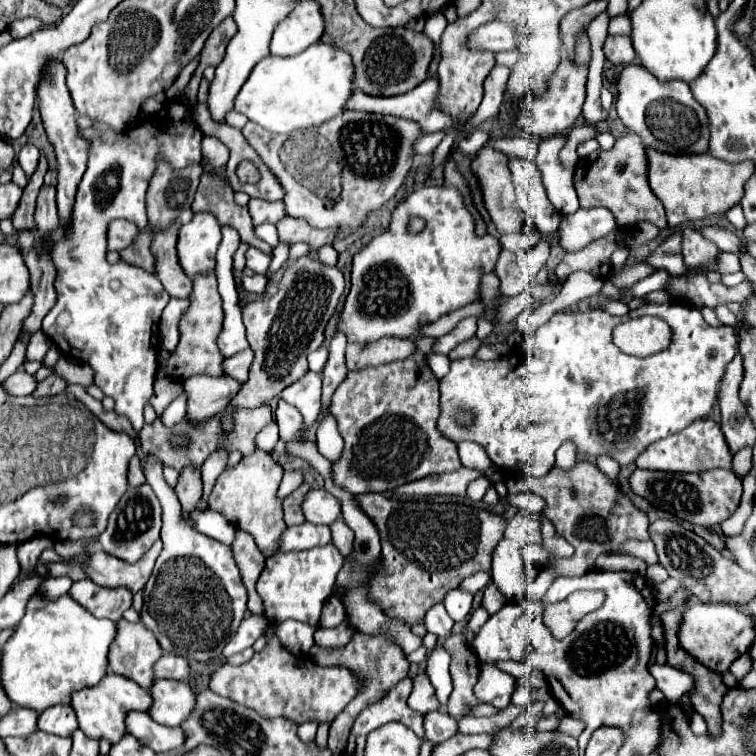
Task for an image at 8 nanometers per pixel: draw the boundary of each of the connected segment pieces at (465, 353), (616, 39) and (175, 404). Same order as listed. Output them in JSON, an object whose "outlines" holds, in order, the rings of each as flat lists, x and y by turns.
{"outlines":[[[471,338,467,340,467,342,463,342,463,344,459,344,458,346,456,346,449,353,449,359,453,361,474,356,480,345,481,341,479,341,478,338]],[[609,34,603,44,603,52,605,52,605,58,613,66,627,66,635,58,635,50,631,46,629,36,611,36]],[[181,394,163,410,161,420,167,422,169,426,175,426,185,414,187,414,187,394]]]}

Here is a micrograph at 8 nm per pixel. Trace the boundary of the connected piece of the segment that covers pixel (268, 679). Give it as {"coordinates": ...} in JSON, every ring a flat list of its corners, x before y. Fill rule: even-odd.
{"coordinates":[[271,638,249,662,241,666,219,666,211,674,209,688,219,696,227,696,247,708,253,708,263,714,263,718,287,716,301,724,305,720,331,722,359,692,359,678,355,678,347,668,321,668,309,656,293,656,285,650,279,638]]}

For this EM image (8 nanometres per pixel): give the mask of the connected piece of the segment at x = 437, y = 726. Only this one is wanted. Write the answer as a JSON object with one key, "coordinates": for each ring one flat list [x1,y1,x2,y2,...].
{"coordinates":[[437,710,425,716,425,738,429,742,433,742,435,746,443,744,445,740,449,740,451,736,455,736,457,730,457,720,451,718,447,712]]}

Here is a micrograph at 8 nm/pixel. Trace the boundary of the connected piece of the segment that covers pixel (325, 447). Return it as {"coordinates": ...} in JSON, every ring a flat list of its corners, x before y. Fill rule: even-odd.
{"coordinates":[[327,414,317,428,317,448,319,454,325,456,331,464,335,464,341,458,343,452,343,438,337,430,337,422,333,418,333,414]]}

